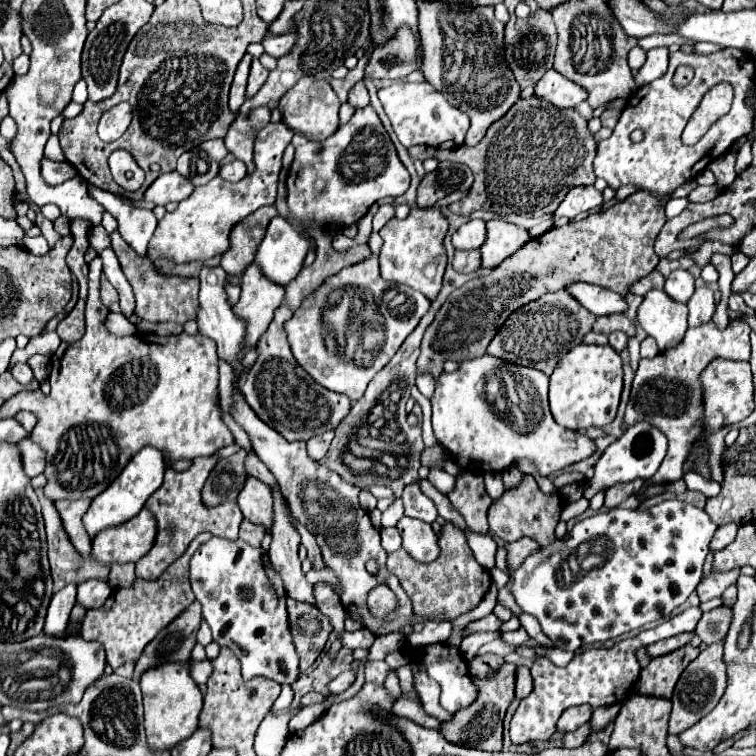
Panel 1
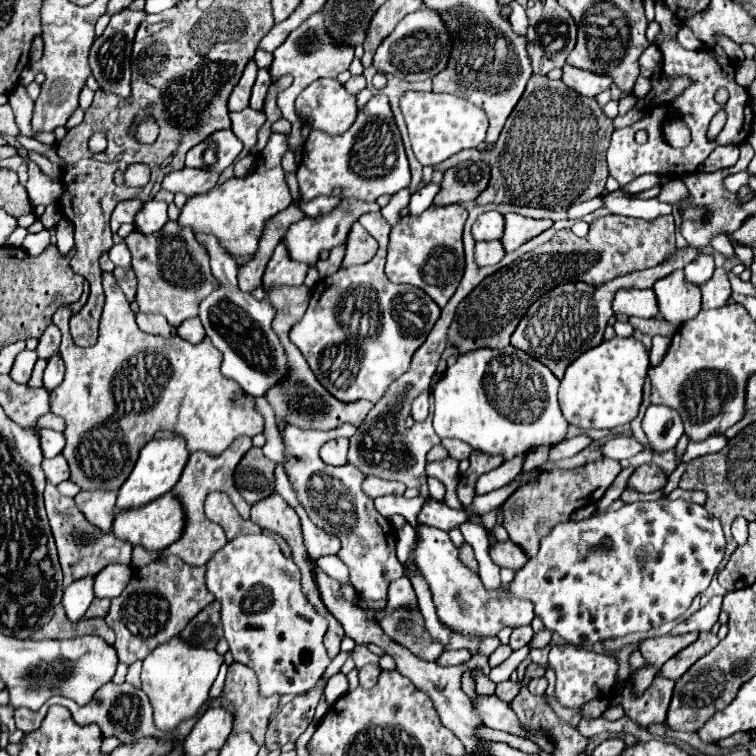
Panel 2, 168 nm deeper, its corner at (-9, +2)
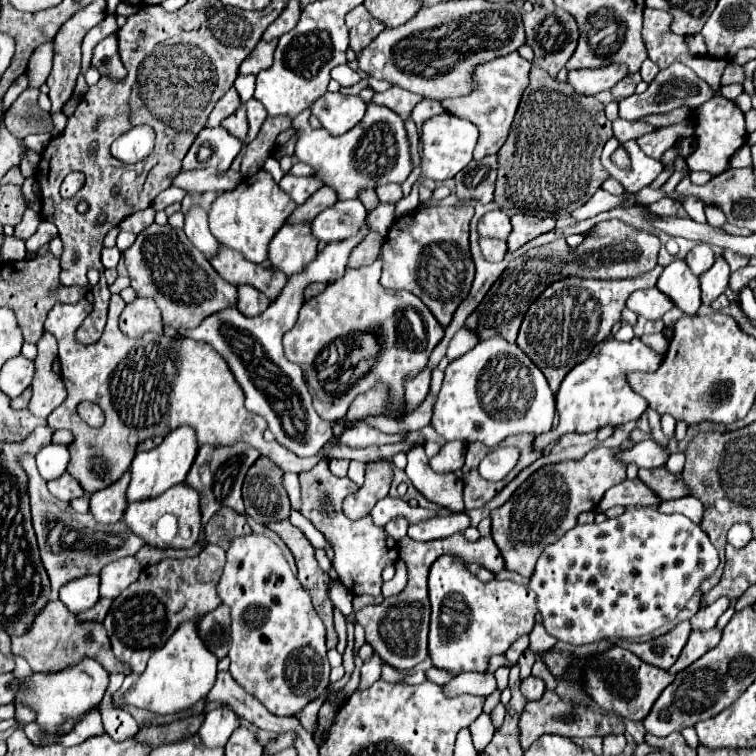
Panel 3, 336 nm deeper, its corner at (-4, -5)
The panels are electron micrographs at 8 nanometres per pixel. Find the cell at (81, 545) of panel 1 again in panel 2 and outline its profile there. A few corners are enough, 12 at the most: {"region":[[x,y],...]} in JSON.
{"region":[[80,491],[76,507],[110,533],[116,491]]}

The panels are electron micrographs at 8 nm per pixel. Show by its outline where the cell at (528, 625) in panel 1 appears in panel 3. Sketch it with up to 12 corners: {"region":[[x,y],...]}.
{"region":[[431,566],[429,656],[485,674],[529,634],[533,590]]}

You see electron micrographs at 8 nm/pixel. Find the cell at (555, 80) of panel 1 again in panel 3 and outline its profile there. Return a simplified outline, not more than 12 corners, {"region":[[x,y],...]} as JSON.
{"region":[[627,66],[583,68],[569,72],[579,94],[611,90],[627,76]]}

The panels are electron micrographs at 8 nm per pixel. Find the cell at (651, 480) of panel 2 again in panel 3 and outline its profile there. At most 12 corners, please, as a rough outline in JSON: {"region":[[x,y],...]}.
{"region":[[641,468],[639,478],[661,500],[691,494],[683,476]]}

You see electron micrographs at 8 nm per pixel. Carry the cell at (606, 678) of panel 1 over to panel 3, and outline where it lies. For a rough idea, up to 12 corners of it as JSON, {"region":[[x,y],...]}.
{"region":[[721,596],[691,618],[693,630],[715,628],[719,616],[729,608]]}

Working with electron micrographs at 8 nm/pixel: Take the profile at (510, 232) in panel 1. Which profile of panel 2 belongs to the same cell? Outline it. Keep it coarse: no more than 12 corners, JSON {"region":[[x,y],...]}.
{"region":[[506,213],[502,241],[506,253],[552,227],[538,221]]}

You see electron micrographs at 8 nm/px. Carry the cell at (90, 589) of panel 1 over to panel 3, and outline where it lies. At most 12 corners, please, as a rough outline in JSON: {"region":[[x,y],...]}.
{"region":[[135,556],[101,570],[101,596],[117,598],[141,574]]}

